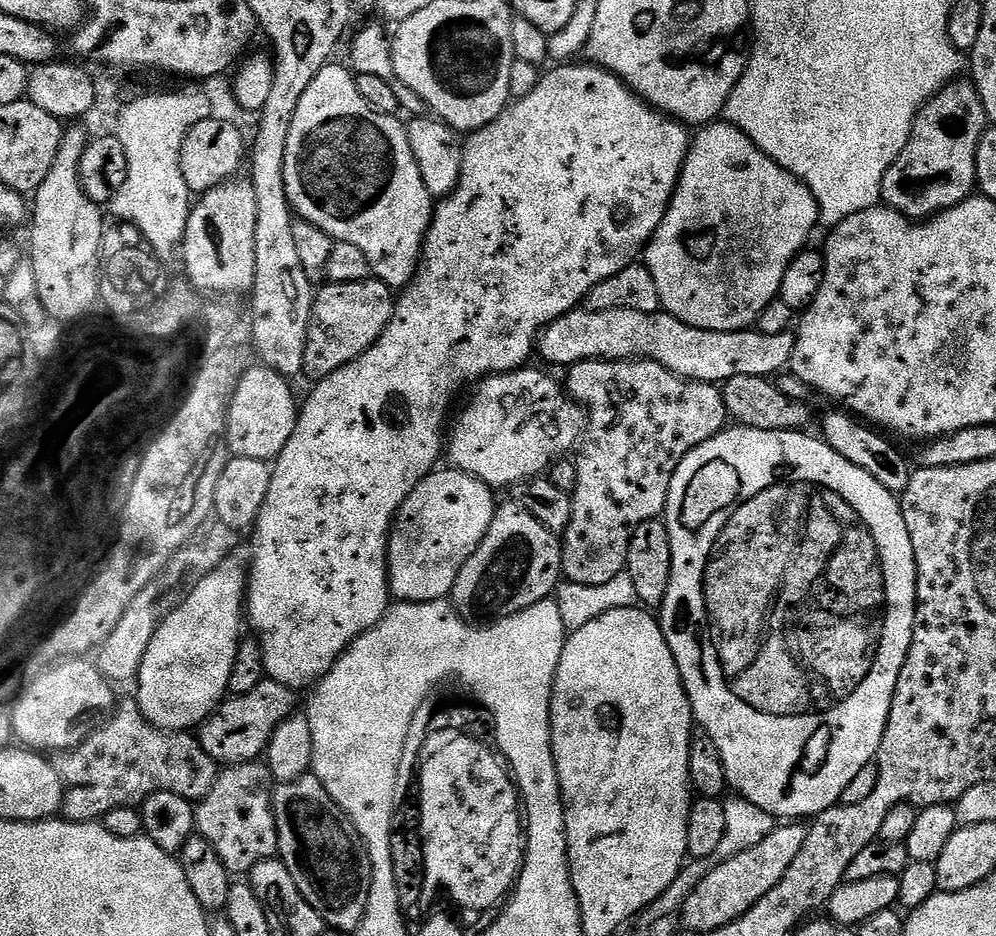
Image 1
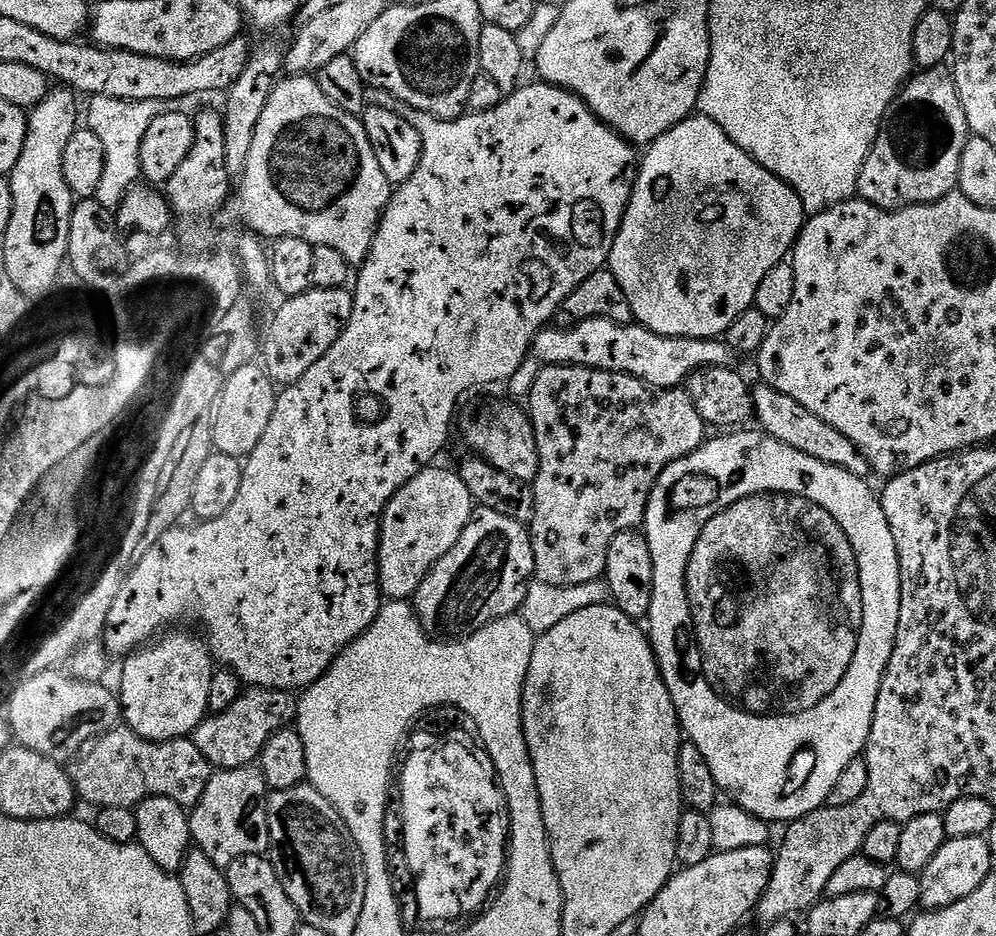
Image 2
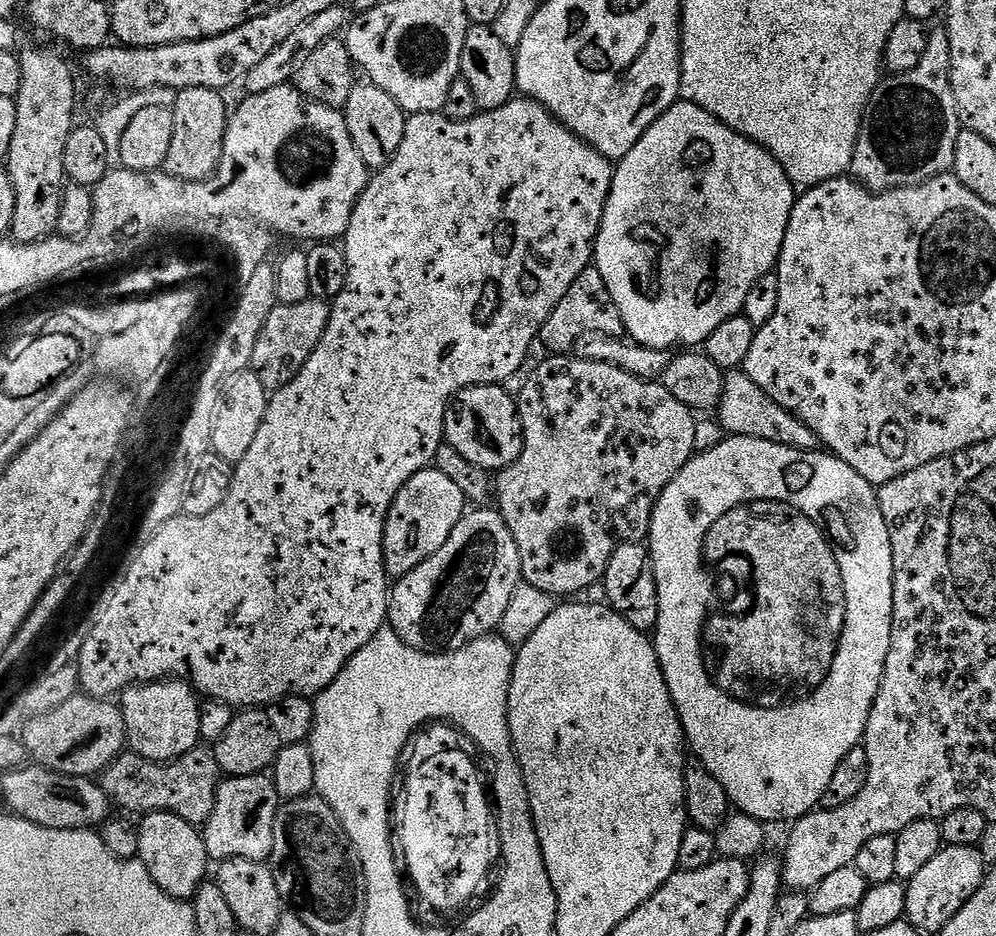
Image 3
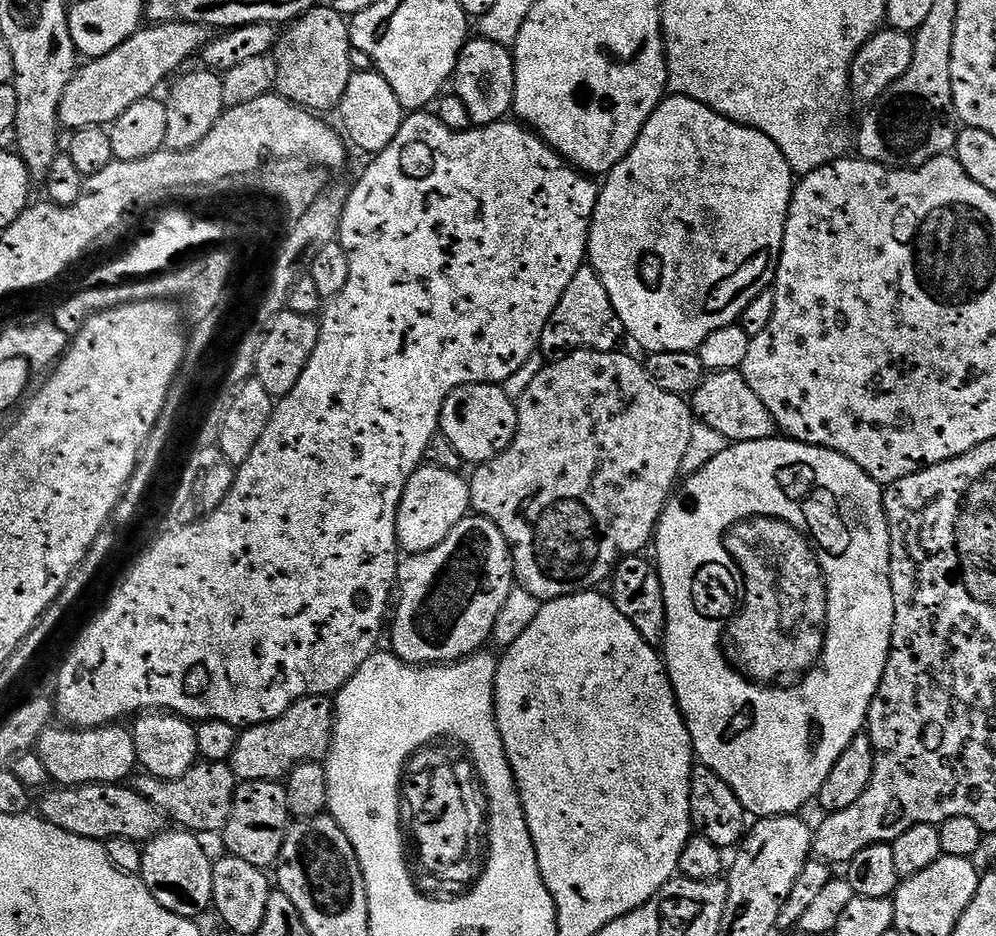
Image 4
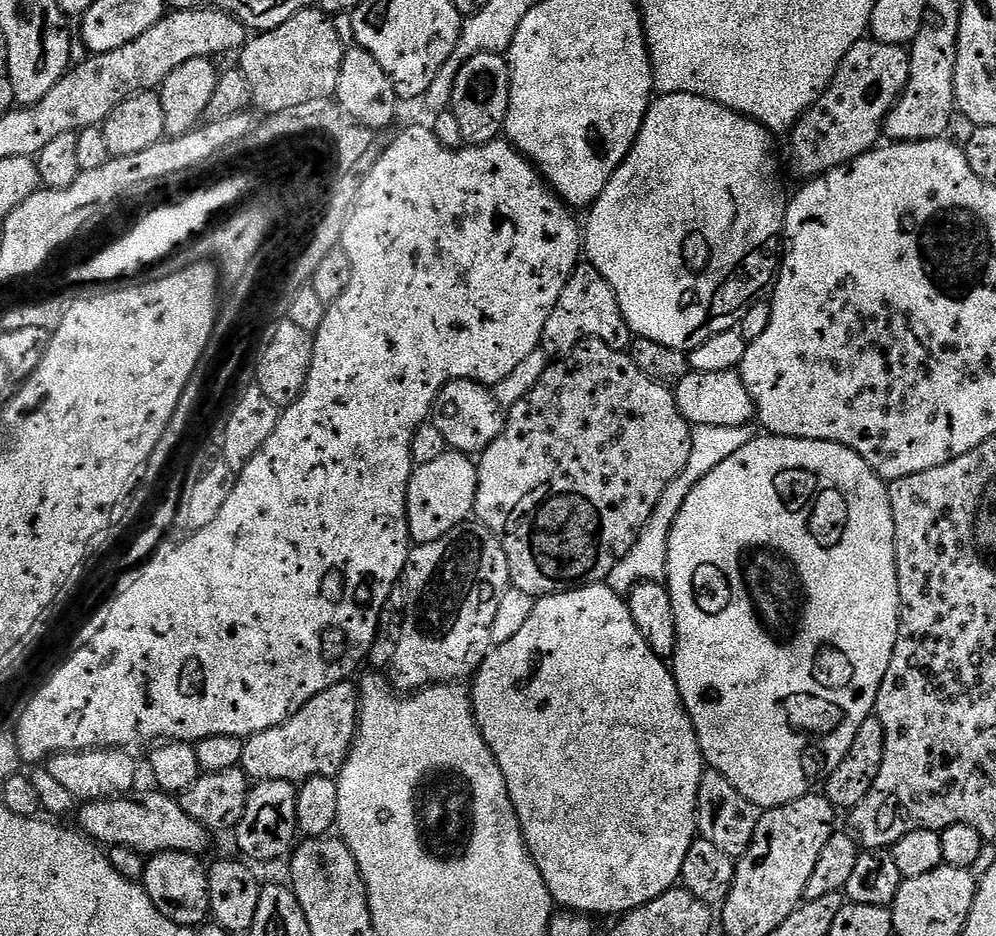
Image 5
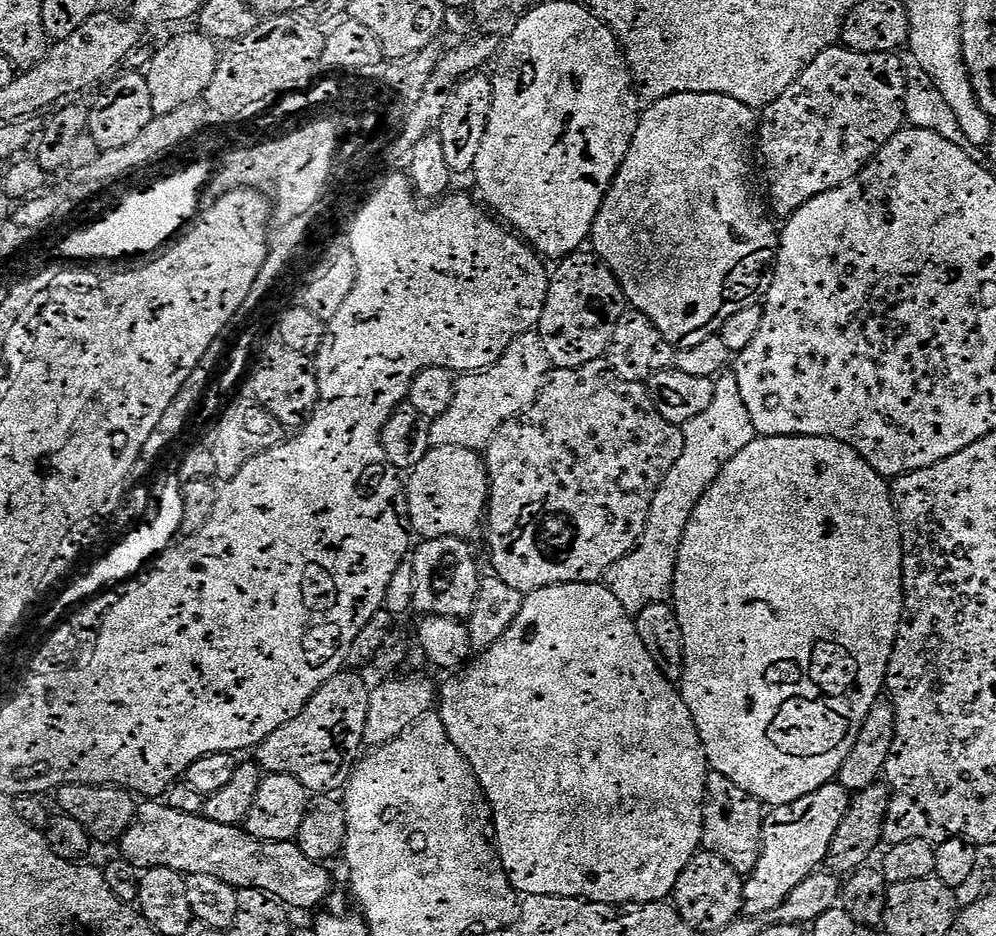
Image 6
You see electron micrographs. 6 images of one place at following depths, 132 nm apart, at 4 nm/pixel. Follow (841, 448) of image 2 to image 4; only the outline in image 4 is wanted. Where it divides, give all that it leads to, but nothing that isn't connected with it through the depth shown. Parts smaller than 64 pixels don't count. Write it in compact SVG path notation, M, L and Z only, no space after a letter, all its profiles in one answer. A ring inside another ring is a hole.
M740 370L705 375L700 387L690 397L690 407L699 423L710 426L710 430L718 430L718 434L734 444L770 440L778 432L770 410L766 410L766 406L762 406L762 398L750 390L743 371Z

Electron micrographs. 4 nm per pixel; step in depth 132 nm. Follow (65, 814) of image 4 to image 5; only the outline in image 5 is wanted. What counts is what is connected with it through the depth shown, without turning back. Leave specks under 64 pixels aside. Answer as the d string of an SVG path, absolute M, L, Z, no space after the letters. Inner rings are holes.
M159 790L133 791L114 800L90 800L79 809L79 831L97 845L113 844L116 848L129 848L132 852L155 854L157 852L190 852L204 854L210 833L190 814L182 810L179 799Z

